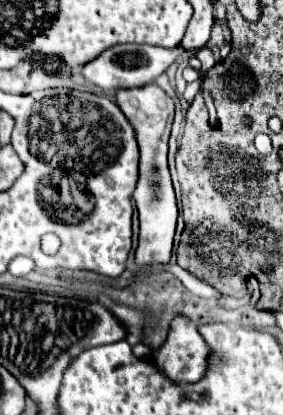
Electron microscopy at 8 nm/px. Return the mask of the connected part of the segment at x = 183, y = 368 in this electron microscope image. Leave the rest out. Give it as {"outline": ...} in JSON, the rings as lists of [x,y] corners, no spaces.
{"outline":[[[175,315],[171,321],[165,343],[152,353],[152,361],[175,381],[199,381],[209,369],[211,347],[203,341],[197,325]]]}

